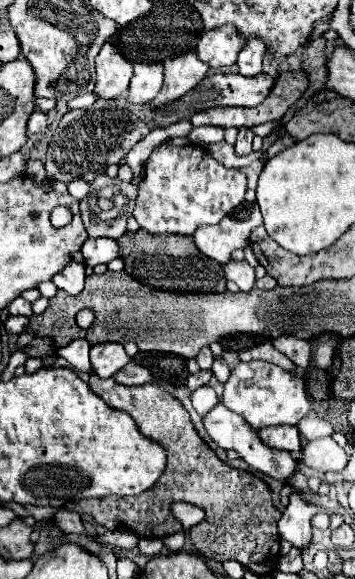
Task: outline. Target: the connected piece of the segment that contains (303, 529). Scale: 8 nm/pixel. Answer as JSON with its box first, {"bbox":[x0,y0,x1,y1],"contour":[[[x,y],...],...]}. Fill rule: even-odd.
{"bbox":[278,494,335,550],"contour":[[[292,494],[286,512],[278,520],[280,536],[284,540],[288,540],[294,548],[304,550],[310,544],[310,540],[312,540],[312,526],[310,526],[310,522],[312,522],[312,518],[318,513],[332,515],[335,512],[323,506],[308,504],[298,494]]]}

